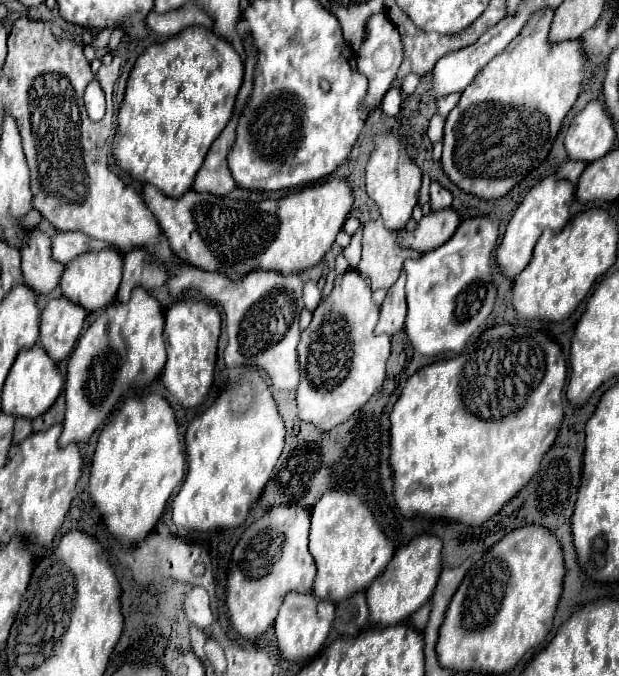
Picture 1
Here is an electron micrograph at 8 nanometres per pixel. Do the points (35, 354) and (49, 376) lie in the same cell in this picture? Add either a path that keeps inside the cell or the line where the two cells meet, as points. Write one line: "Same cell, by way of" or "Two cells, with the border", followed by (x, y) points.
Same cell, by way of (49, 370)

